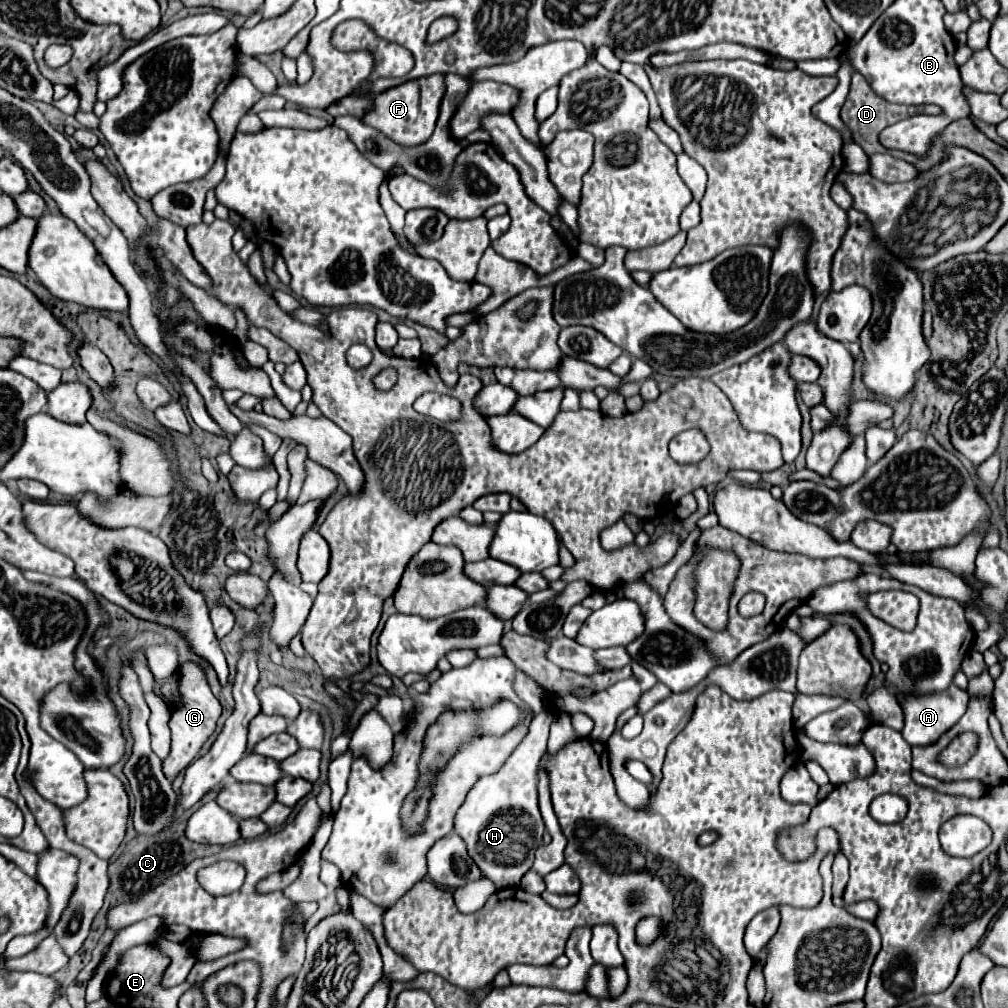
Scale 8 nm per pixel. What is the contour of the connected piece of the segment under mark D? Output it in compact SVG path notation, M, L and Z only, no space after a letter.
M853 71L849 95L847 95L847 99L845 99L845 105L841 107L841 121L849 127L849 131L851 131L851 135L853 135L853 141L855 141L857 145L861 145L867 155L883 153L883 151L885 151L885 147L879 143L879 133L881 133L885 127L889 127L889 125L893 125L893 123L905 119L905 117L911 117L911 115L915 115L915 113L921 113L921 105L919 105L919 107L891 105L891 103L887 103L885 99L881 99L877 93L873 93L873 89L869 87L867 79L865 79L859 71Z

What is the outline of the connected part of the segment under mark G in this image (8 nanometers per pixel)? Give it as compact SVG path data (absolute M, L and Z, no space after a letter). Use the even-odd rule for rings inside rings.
M189 661L181 665L179 673L179 681L177 681L177 693L179 693L179 703L171 705L171 753L167 755L167 759L163 761L163 773L169 781L173 781L179 771L183 771L199 753L199 749L203 747L203 743L211 737L211 733L215 731L217 719L221 715L221 705L217 701L217 697L211 693L211 687L207 683L207 675L203 673L203 669Z

